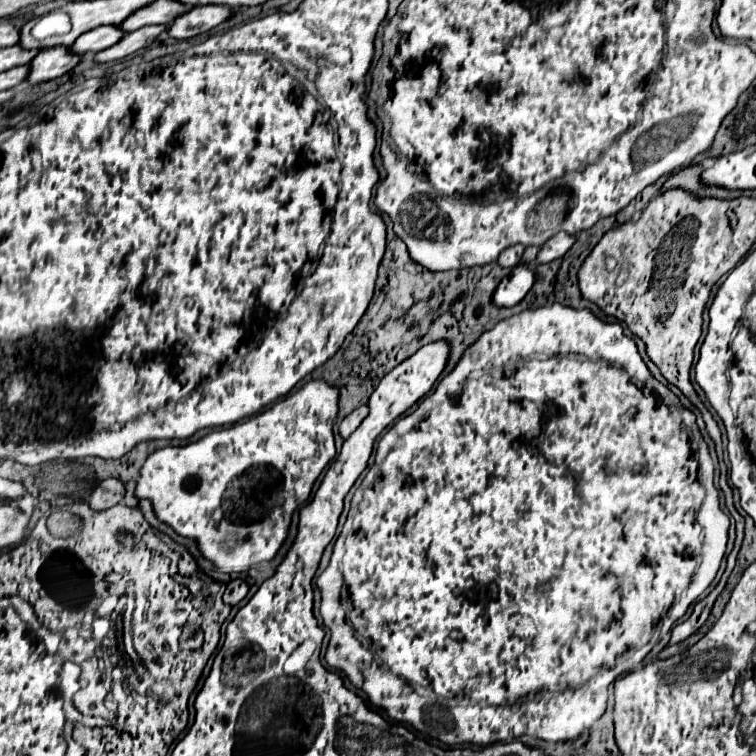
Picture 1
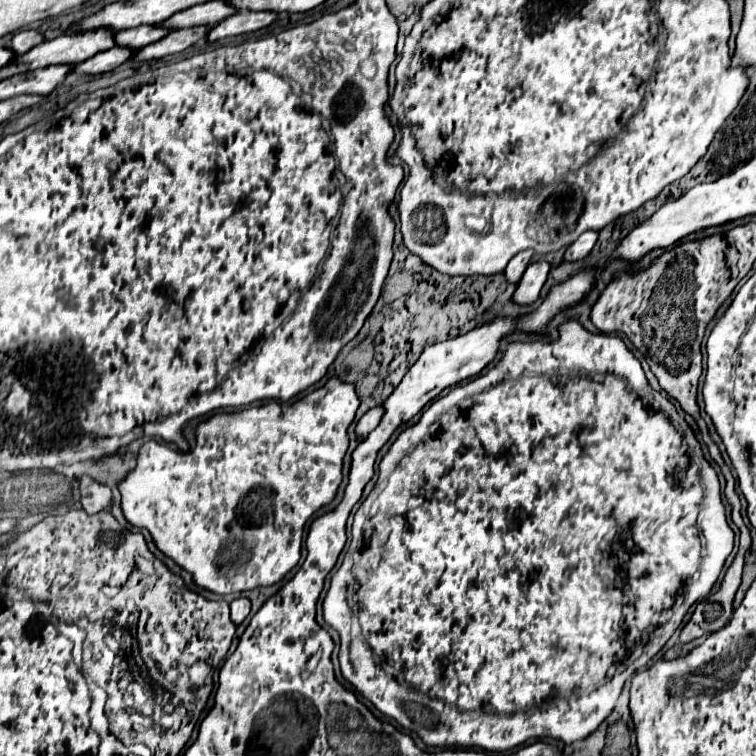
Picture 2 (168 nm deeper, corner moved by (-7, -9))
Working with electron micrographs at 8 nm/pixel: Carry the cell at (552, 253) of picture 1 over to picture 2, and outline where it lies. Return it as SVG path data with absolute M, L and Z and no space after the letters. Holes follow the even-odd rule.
M592 231L582 233L572 245L568 245L568 249L566 249L566 253L564 253L564 261L578 261L578 259L584 259L584 257L592 251L596 239L598 239L598 233L592 233Z

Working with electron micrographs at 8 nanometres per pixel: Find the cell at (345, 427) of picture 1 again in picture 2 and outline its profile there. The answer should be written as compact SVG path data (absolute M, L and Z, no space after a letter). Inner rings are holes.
M374 407L374 409L370 409L370 411L356 423L356 435L366 437L372 429L376 429L378 423L380 423L380 419L382 419L382 413L384 413L382 407Z

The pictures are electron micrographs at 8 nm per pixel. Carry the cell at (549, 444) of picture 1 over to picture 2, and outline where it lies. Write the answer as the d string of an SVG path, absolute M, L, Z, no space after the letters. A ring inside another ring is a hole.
M564 321L558 327L558 339L538 339L538 341L512 341L508 343L506 351L502 353L502 359L486 373L478 375L474 381L468 385L454 387L448 395L440 397L436 403L432 403L420 417L418 423L406 427L398 435L398 439L392 443L390 449L379 464L379 477L372 489L376 489L378 496L372 503L372 509L366 517L366 523L362 527L362 535L352 541L344 563L336 575L332 575L330 581L330 591L326 595L322 607L324 621L340 633L340 671L342 677L356 687L356 691L362 693L364 699L368 699L382 715L394 719L400 727L406 731L416 733L426 745L432 747L480 747L486 751L510 751L528 739L544 739L544 737L554 737L566 745L572 745L576 741L586 739L590 733L594 733L600 723L612 713L616 707L616 701L620 697L620 691L632 673L636 673L644 661L652 659L672 637L672 633L680 627L684 615L696 601L688 601L686 597L706 597L708 591L712 589L714 581L718 579L728 555L732 553L734 547L734 532L729 527L726 520L726 510L721 498L721 486L716 471L712 465L704 459L702 447L688 423L684 423L684 417L678 415L676 407L672 401L658 401L658 393L648 385L648 379L644 375L644 369L640 361L634 357L634 353L626 347L626 343L618 335L604 335L604 333L590 333L584 329L578 321ZM460 709L482 709L482 713L462 713Z

